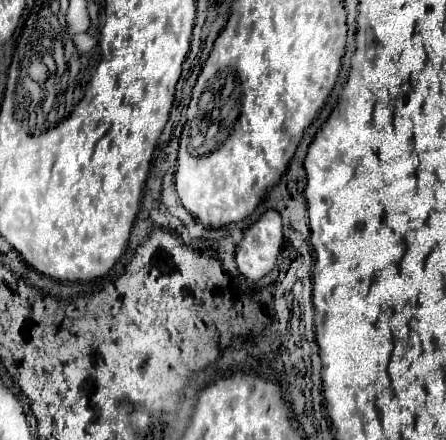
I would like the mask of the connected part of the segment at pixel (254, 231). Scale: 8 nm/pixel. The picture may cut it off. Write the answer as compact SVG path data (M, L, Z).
M267 209L251 227L243 231L243 239L237 245L237 267L247 281L259 281L265 277L283 247L281 215L277 209Z

